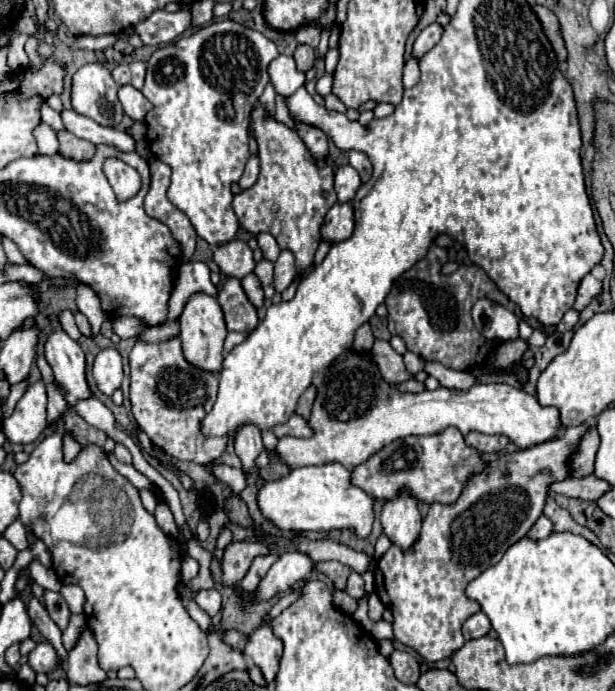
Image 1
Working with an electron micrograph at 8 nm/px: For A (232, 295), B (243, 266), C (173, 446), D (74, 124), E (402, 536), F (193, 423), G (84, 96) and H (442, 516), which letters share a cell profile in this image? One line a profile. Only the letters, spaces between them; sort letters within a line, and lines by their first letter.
A
B
C F
D
E
G
H

